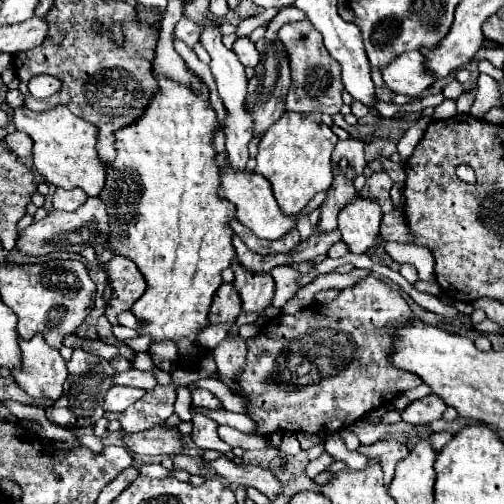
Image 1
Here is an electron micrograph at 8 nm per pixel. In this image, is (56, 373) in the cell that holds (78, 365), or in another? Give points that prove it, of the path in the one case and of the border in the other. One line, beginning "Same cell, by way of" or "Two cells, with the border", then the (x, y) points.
Two cells, with the border (48, 407), (54, 406), (58, 402), (58, 399), (62, 397), (63, 388), (66, 379), (68, 378), (67, 363)

